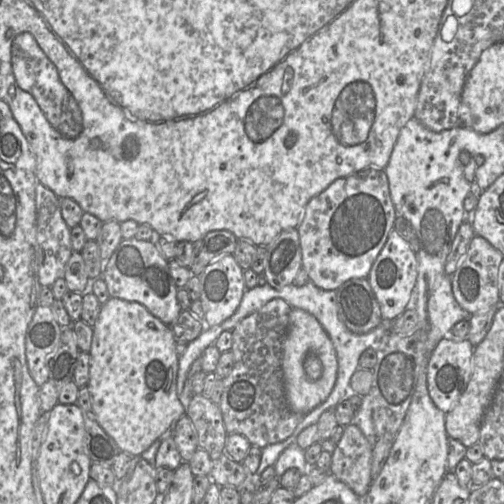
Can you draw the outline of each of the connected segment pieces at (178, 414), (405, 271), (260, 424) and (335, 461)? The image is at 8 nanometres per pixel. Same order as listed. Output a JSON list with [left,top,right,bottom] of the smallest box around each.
[[87,297,186,456],[368,231,418,321],[219,299,305,448],[330,426,373,499]]

